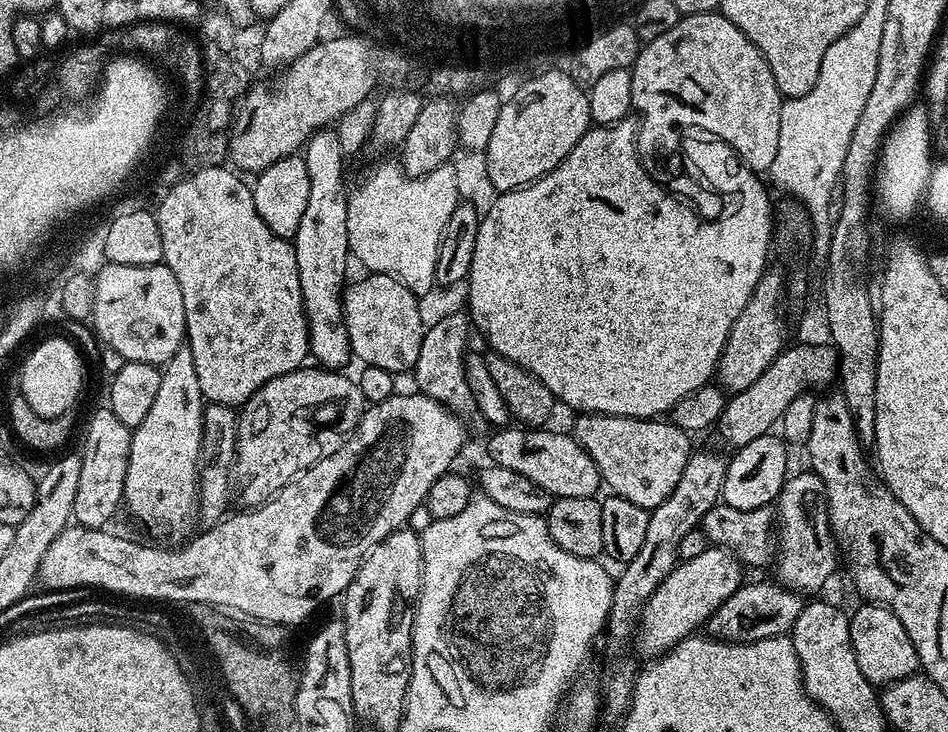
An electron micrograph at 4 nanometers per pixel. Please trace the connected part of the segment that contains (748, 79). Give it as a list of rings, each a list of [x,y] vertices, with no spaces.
[[[719,11],[683,17],[672,29],[647,41],[641,47],[638,58],[632,63],[630,71],[632,73],[632,106],[639,115],[647,117],[646,123],[642,125],[645,131],[649,130],[650,124],[654,124],[656,120],[664,122],[666,118],[670,118],[670,126],[676,125],[677,122],[704,124],[704,127],[711,128],[713,132],[718,132],[724,136],[724,139],[729,140],[730,146],[739,154],[740,161],[747,168],[757,174],[767,173],[768,167],[774,162],[774,154],[778,154],[778,126],[782,126],[782,97],[774,82],[774,74],[770,74],[770,66],[766,62],[766,58],[754,46],[754,42],[750,42],[750,38],[746,38],[746,34],[742,34],[742,30],[738,30],[738,26],[734,26],[734,22],[721,16]]]

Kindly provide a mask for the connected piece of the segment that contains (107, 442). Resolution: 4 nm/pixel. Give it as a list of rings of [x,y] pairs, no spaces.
[[[101,406],[88,424],[88,437],[82,451],[82,478],[78,478],[78,495],[74,498],[72,520],[81,528],[104,528],[124,499],[124,479],[130,458],[132,429],[127,428],[107,406]]]

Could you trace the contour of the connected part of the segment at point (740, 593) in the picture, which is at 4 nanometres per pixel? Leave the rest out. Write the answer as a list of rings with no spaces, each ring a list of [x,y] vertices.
[[[760,580],[757,584],[745,582],[738,590],[734,590],[734,594],[730,594],[730,598],[726,598],[726,602],[722,602],[714,614],[710,614],[706,625],[707,635],[714,640],[724,640],[727,644],[749,644],[789,635],[805,601],[801,593],[769,580]]]

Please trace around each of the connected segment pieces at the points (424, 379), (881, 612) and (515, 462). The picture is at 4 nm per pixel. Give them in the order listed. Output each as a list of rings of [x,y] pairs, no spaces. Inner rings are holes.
[[[463,311],[452,312],[441,320],[436,320],[427,325],[422,338],[422,350],[418,350],[418,362],[414,369],[416,384],[421,393],[434,402],[446,406],[461,418],[475,417],[477,415],[474,394],[470,394],[470,382],[466,378],[466,366],[464,357],[469,355],[468,328],[470,332],[470,320]]]
[[[871,602],[861,603],[861,608],[851,613],[848,625],[852,649],[858,658],[858,666],[864,677],[874,686],[887,686],[895,680],[917,675],[920,663],[914,650],[914,642],[910,642],[910,634],[898,622],[898,618],[890,609]]]
[[[500,426],[488,440],[488,460],[498,466],[506,466],[506,470],[515,470],[530,478],[530,482],[542,486],[542,490],[549,492],[553,498],[586,498],[595,497],[596,491],[602,488],[600,471],[594,466],[594,458],[586,454],[586,450],[576,441],[575,435],[564,432],[544,432],[540,426]]]

